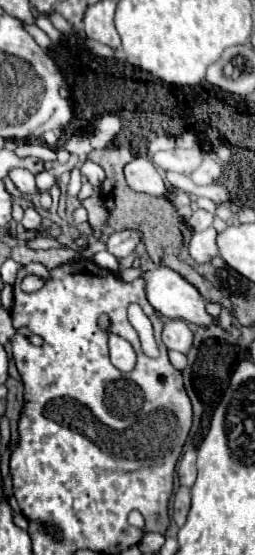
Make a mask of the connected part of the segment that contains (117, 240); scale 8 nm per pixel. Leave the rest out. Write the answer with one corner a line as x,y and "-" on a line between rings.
119,231
119,233
109,235
109,239
107,239
107,251
111,255
115,255
117,259
123,259
123,257
133,253
133,249
135,249
135,245
139,241
141,241
139,233
135,233
135,231

